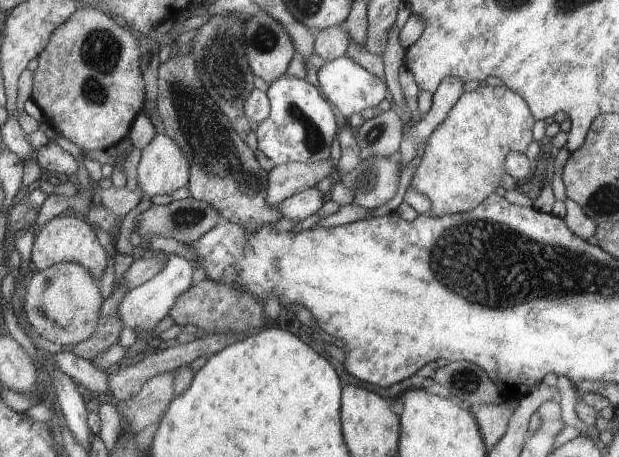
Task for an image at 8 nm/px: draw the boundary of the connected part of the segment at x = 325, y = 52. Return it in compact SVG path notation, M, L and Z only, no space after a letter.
M342 25L330 26L320 30L314 38L313 53L316 53L321 61L329 62L344 56L348 45L350 45L349 33Z

